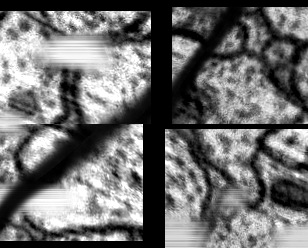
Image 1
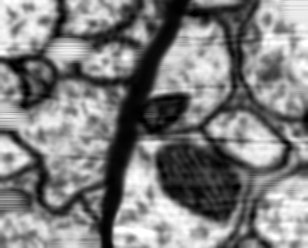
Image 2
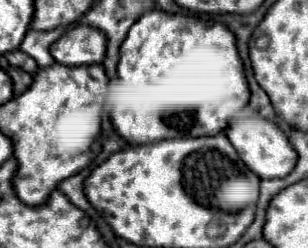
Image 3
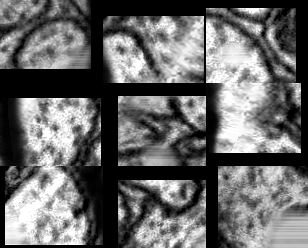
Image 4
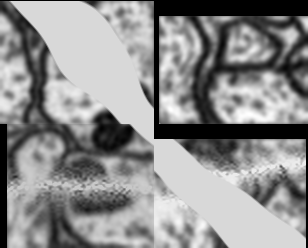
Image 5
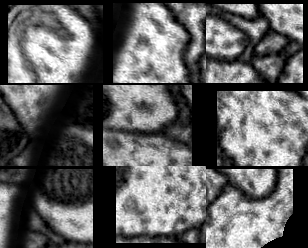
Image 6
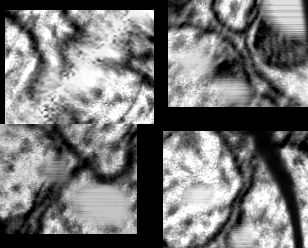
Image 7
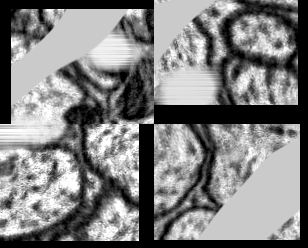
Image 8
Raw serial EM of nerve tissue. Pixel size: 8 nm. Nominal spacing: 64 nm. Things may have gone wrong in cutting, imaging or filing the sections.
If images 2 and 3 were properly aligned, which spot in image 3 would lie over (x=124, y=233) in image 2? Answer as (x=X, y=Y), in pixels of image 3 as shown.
(x=148, y=230)

